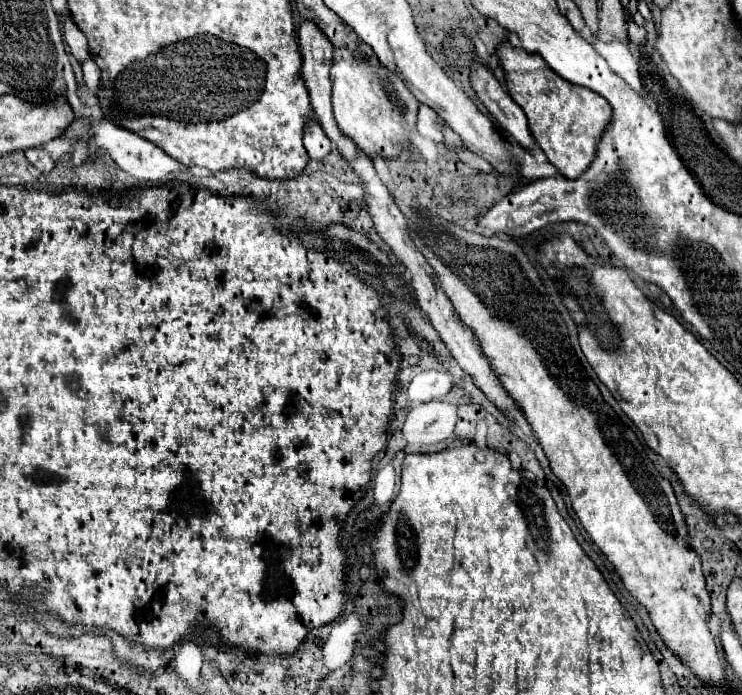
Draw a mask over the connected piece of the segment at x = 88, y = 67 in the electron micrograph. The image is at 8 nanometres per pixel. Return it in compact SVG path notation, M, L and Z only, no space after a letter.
M86 59L82 63L82 71L84 71L84 81L86 81L86 87L96 93L100 89L100 69L96 67L96 63L92 59Z

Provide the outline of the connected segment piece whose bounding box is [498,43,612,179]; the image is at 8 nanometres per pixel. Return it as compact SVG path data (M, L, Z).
M502 43L498 47L498 57L506 71L508 93L526 113L536 143L548 161L560 171L560 175L566 179L578 179L596 159L598 141L604 135L608 121L612 119L612 107L604 101L602 95L594 93L592 89L572 85L548 69L548 65L538 55L526 53L520 47Z

